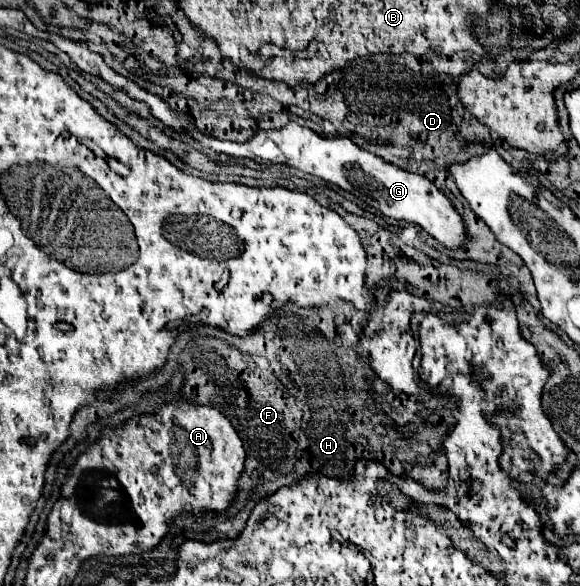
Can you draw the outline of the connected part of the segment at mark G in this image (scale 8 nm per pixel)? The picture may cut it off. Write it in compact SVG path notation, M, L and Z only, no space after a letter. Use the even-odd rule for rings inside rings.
M79 65L79 69L87 69L87 73L99 73L107 83L111 85L123 85L123 89L139 99L145 101L151 107L151 113L155 119L163 121L167 127L175 127L175 129L189 129L191 135L203 143L203 147L211 147L217 153L227 153L227 155L235 155L235 157L251 157L259 163L287 163L289 167L301 169L305 173L317 175L321 179L325 179L327 183L333 183L349 193L353 193L355 197L359 197L361 201L365 201L367 205L379 209L383 215L391 217L391 219L403 219L403 221L413 221L419 227L423 227L429 235L433 235L439 243L443 243L447 249L457 249L463 241L465 241L465 229L463 229L463 221L459 217L459 213L453 209L451 201L425 177L405 171L369 151L365 151L363 147L355 145L349 137L321 137L315 131L311 131L309 127L301 127L297 123L287 123L281 129L257 129L255 135L249 141L237 143L237 141L221 141L215 139L211 135L201 133L181 111L173 111L163 97L149 93L145 89L141 89L137 83L133 83L129 77L119 75L117 71L113 71L109 65Z

